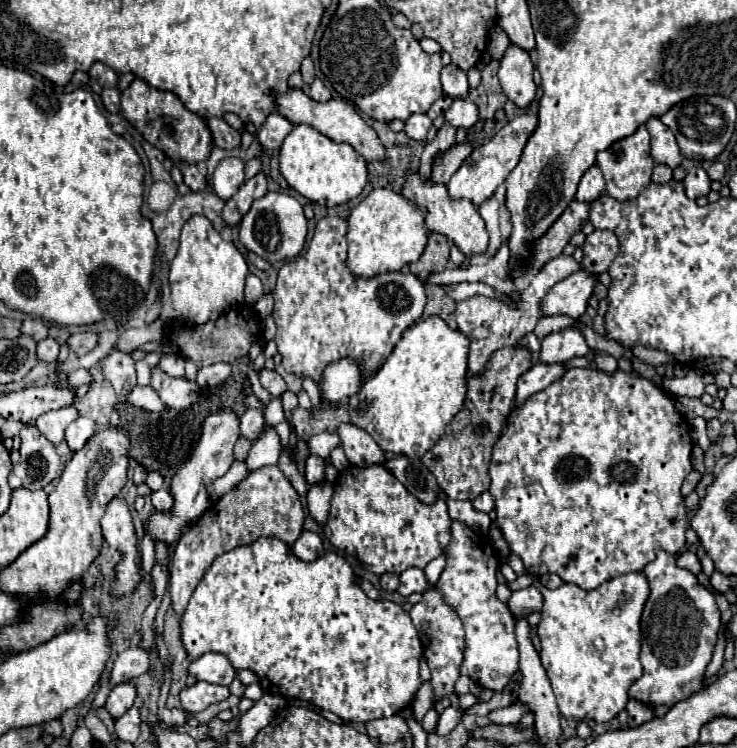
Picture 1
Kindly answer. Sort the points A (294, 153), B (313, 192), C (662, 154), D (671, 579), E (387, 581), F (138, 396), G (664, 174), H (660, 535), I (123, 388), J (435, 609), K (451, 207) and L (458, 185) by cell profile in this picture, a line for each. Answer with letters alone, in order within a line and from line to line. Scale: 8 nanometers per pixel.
A B
C
D
E
F
G
H
I
J
K
L

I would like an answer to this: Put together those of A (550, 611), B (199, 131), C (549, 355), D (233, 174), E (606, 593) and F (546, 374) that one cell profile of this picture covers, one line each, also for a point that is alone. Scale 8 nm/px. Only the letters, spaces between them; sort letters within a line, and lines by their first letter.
A E
B
C
D
F

